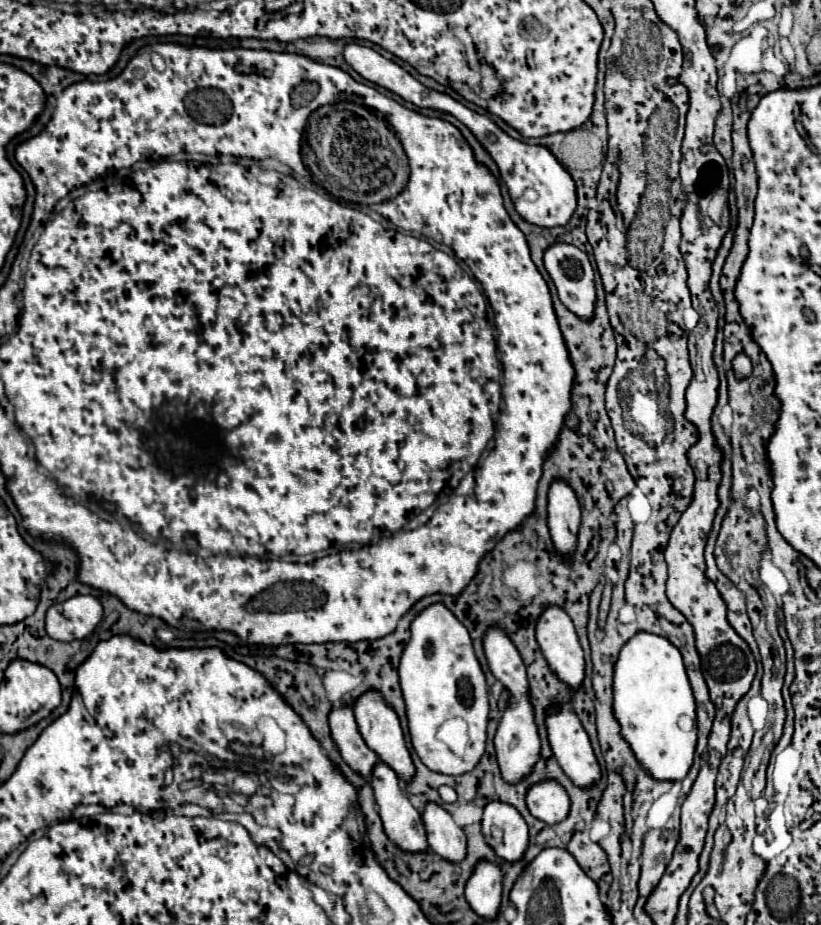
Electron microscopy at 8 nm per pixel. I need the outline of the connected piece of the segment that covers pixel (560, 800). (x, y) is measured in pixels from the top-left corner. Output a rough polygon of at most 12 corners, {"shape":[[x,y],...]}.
{"shape":[[556,779],[528,789],[526,805],[536,819],[566,819],[570,799]]}

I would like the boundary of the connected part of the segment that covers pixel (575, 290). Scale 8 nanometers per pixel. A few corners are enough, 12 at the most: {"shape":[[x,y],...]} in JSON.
{"shape":[[556,241],[544,267],[560,301],[578,317],[594,313],[594,271],[586,253]]}

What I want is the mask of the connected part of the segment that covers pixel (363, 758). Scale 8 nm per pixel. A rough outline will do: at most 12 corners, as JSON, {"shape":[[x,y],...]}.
{"shape":[[348,703],[330,711],[344,761],[368,777],[378,759],[358,731]]}

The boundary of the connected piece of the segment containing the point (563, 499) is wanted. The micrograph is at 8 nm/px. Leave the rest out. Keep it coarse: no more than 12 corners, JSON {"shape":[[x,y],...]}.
{"shape":[[556,479],[548,491],[548,527],[560,553],[576,549],[580,503]]}

